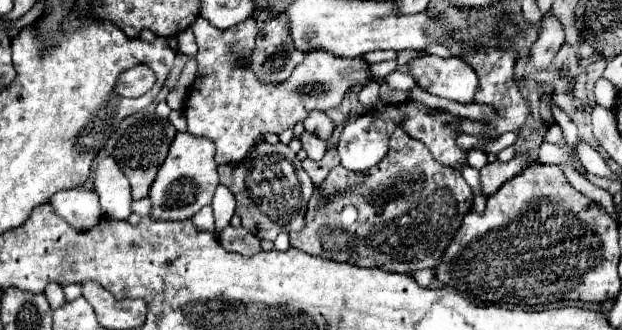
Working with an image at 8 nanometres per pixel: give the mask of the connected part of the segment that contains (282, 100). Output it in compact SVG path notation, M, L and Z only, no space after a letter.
M198 17L190 29L194 31L198 43L198 77L184 105L188 133L210 139L216 145L214 159L218 163L242 161L264 133L282 133L298 121L304 121L312 109L336 109L348 89L372 81L368 63L362 59L344 59L326 51L310 51L304 55L304 63L294 69L288 81L280 85L264 85L250 69L236 67L236 59L252 49L258 35L254 19L242 21L240 25L232 25L228 29L216 29L214 25L208 25L204 17Z

